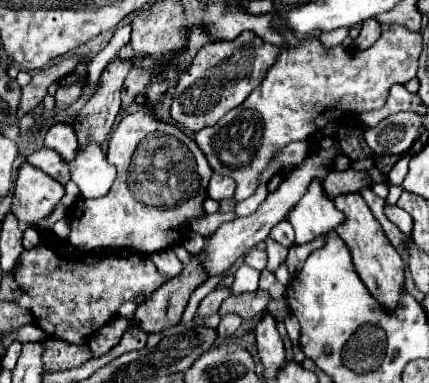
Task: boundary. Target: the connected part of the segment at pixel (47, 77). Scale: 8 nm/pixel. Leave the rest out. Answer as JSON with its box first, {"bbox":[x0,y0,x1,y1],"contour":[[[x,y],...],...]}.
{"bbox":[17,54,93,118],"contour":[[[75,54],[75,56],[69,56],[63,64],[55,64],[55,66],[49,66],[49,68],[43,68],[39,70],[31,82],[23,88],[21,92],[21,102],[19,102],[19,110],[17,110],[17,118],[23,118],[27,112],[31,112],[37,104],[41,104],[43,96],[47,94],[47,88],[57,82],[59,78],[71,74],[73,66],[79,62],[79,58],[93,58],[93,54]]]}

